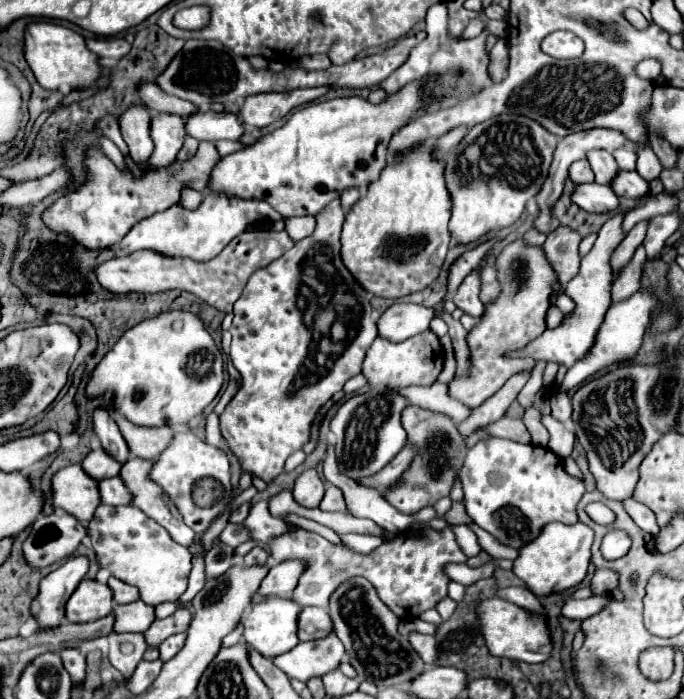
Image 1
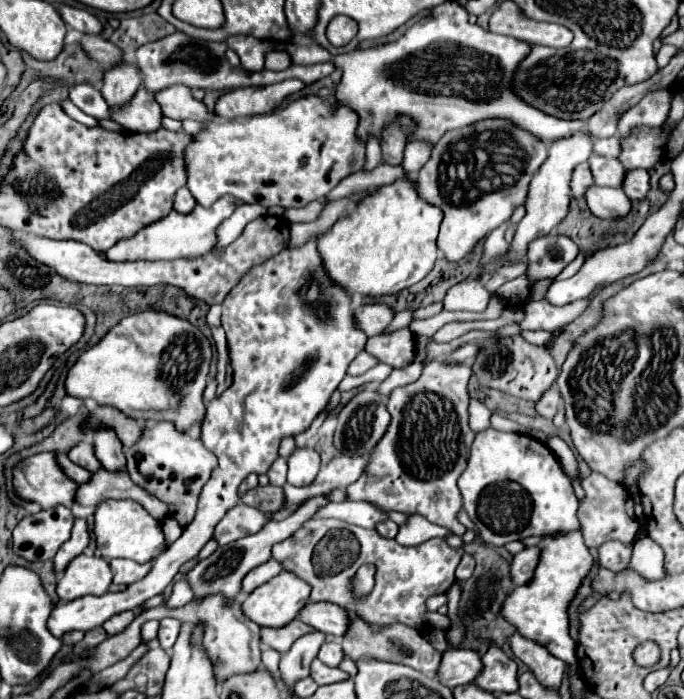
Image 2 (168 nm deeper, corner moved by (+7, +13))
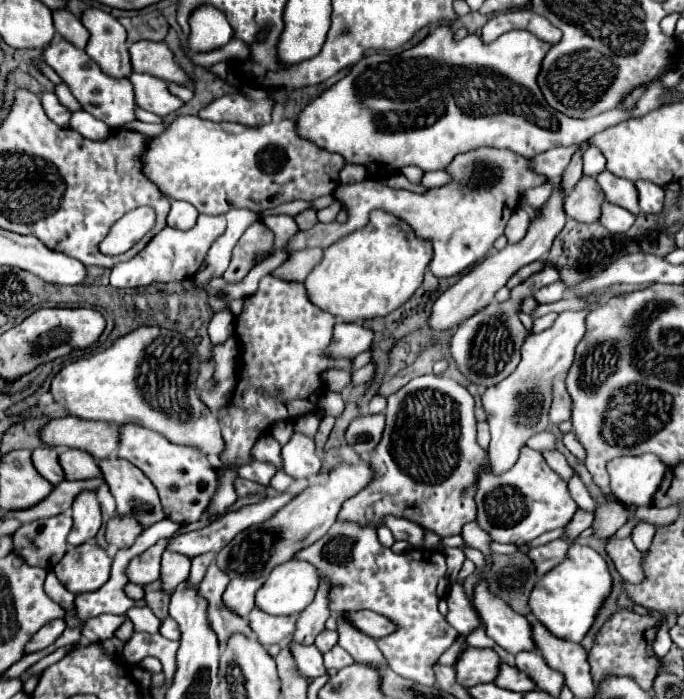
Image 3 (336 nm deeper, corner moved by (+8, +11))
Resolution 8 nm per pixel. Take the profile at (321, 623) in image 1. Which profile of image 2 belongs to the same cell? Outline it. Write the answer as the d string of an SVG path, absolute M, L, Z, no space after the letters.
M309 602L297 614L297 618L301 622L307 622L309 626L317 628L323 634L333 634L337 638L341 638L345 634L347 624L349 624L347 612L333 602Z

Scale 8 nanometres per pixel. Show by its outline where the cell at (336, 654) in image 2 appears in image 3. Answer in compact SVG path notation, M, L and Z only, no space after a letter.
M324 630L324 632L320 632L320 636L316 636L314 644L318 646L320 652L328 652L332 646L338 644L338 634L334 630Z

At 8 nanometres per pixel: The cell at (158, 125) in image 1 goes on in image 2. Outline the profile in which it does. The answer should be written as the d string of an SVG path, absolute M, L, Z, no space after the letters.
M139 86L137 94L127 106L123 106L121 110L111 110L111 120L125 126L129 132L151 134L151 130L161 128L163 114L157 106L155 94L145 90L145 86Z

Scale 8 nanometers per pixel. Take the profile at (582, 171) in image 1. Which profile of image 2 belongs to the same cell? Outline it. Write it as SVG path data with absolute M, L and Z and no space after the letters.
M583 162L581 166L575 166L573 170L573 178L571 178L571 192L575 198L583 196L585 190L593 184L593 176L591 176L591 170L589 170L589 164Z

